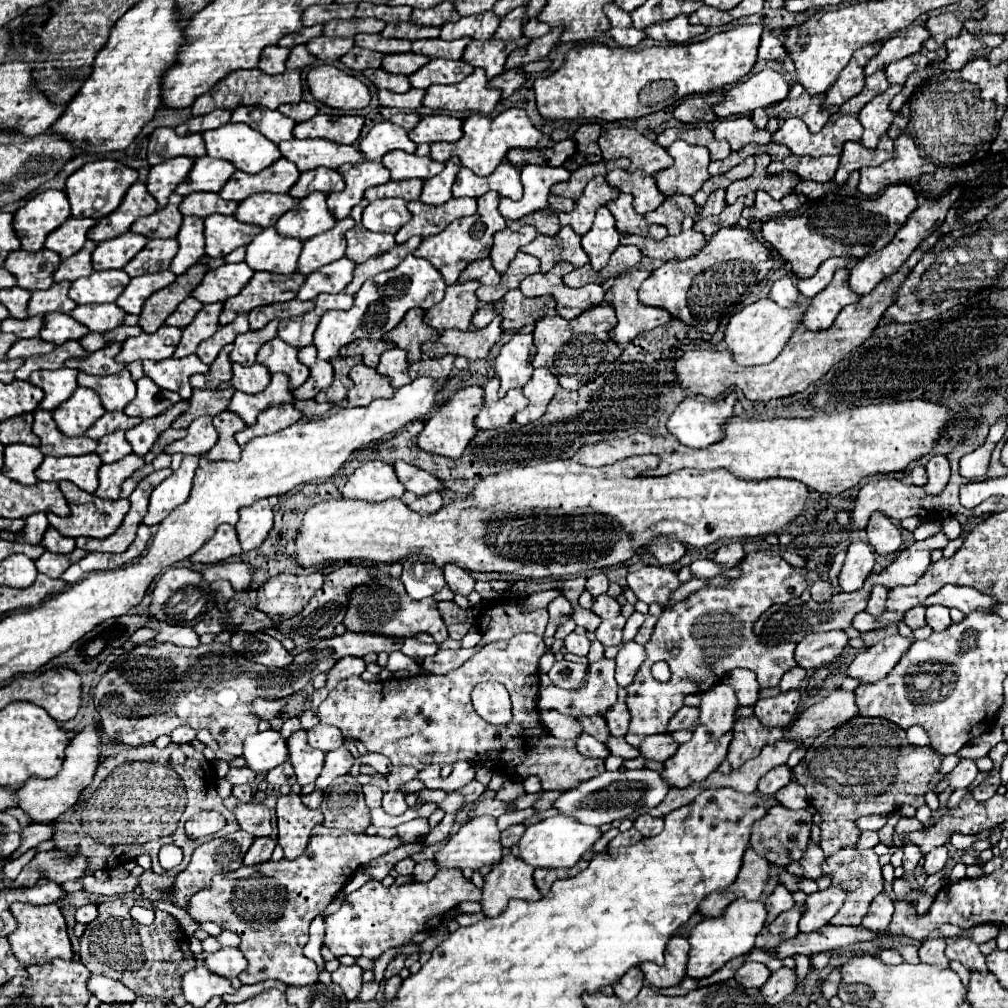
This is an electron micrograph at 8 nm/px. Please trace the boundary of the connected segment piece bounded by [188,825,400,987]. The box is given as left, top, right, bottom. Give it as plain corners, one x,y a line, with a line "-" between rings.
316,825
312,829
310,843
308,843
304,855
300,855
292,861
280,859
280,861
266,861
266,863
252,865
252,867
242,865
236,871
216,875
216,879
212,879
212,889
198,891
190,899
190,911
188,913
192,915
192,919
196,919
200,923
212,921
220,927
226,927
242,939
240,951
244,951
244,955
248,959
248,969
244,973
240,973
238,979
244,985
254,985
254,983
260,983
266,979
278,979
286,985
308,987
308,985
314,985
318,981
316,963
302,955
304,945
308,943
308,927
310,927
312,919
328,907
328,903
338,895
338,891
342,891
342,887
352,879
356,867
360,867
372,859
378,859
380,855
384,855
396,847
400,847
398,837
384,839
378,835
364,835
364,833
356,835
350,831
328,829
324,825

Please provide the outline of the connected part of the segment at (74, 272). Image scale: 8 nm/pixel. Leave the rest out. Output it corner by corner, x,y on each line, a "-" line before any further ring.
86,241
84,247
76,255
64,259
54,273
54,281
56,283
58,281
76,281
80,277
92,275
94,269
92,269
92,263
90,263
90,255
92,255
94,247
96,247
94,241

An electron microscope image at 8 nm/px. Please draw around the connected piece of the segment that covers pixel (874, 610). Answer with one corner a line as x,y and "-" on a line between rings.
874,587
872,589
872,595
870,595
870,601
868,601
868,607
866,607
866,613
878,617
886,611
884,603
886,603
886,595
888,595
888,589
884,587

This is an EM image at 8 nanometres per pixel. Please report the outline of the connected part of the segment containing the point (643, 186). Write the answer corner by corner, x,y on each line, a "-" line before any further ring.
614,169
606,175
606,183
610,187
616,187
620,189
622,193
630,193
634,195
634,209
644,215
648,211
654,211
662,205
662,201
666,199
658,187
656,187
656,181
654,177
646,175
642,169
630,173
630,171
624,171
624,169

